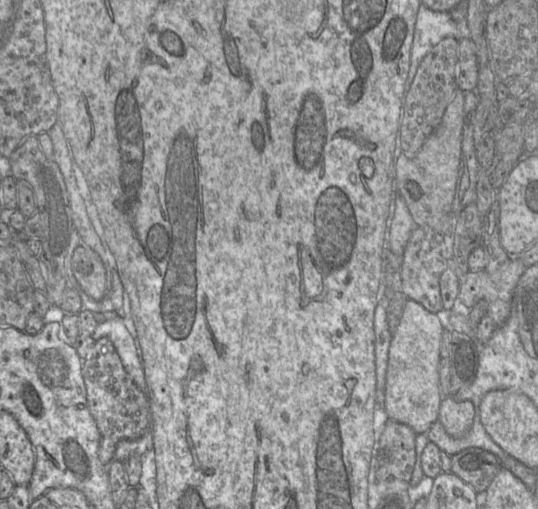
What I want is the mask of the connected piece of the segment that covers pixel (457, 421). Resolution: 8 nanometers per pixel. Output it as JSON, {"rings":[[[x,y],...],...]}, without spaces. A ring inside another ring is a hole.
{"rings":[[[452,396],[443,398],[438,415],[449,436],[455,439],[464,437],[470,430],[474,417],[474,407],[469,401],[458,402]]]}

